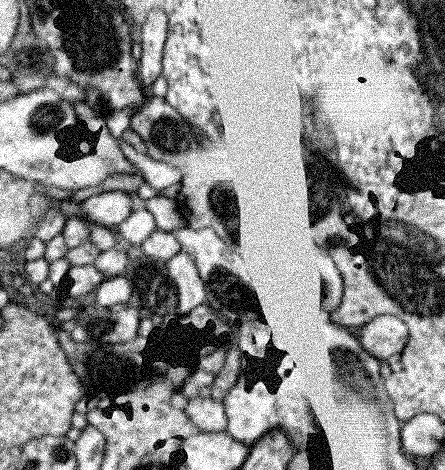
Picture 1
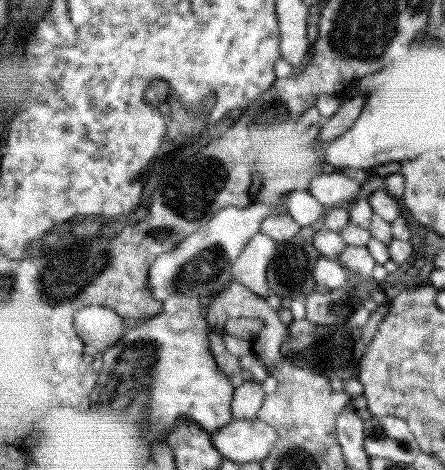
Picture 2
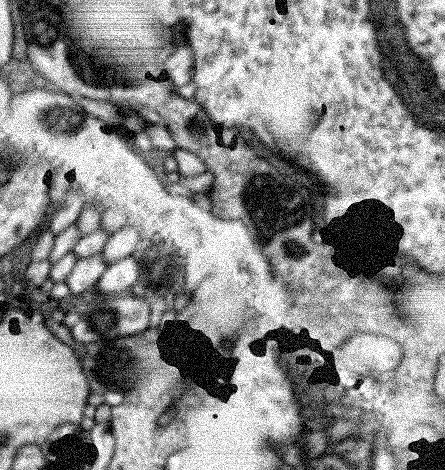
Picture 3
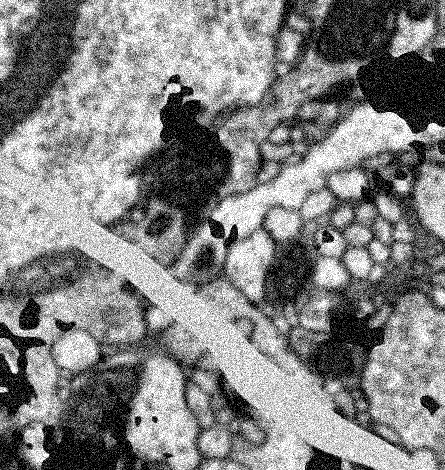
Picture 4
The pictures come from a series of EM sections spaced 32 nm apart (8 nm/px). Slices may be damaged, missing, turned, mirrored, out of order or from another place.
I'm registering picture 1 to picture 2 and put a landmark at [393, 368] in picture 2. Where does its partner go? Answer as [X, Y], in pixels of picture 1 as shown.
[42, 388]

